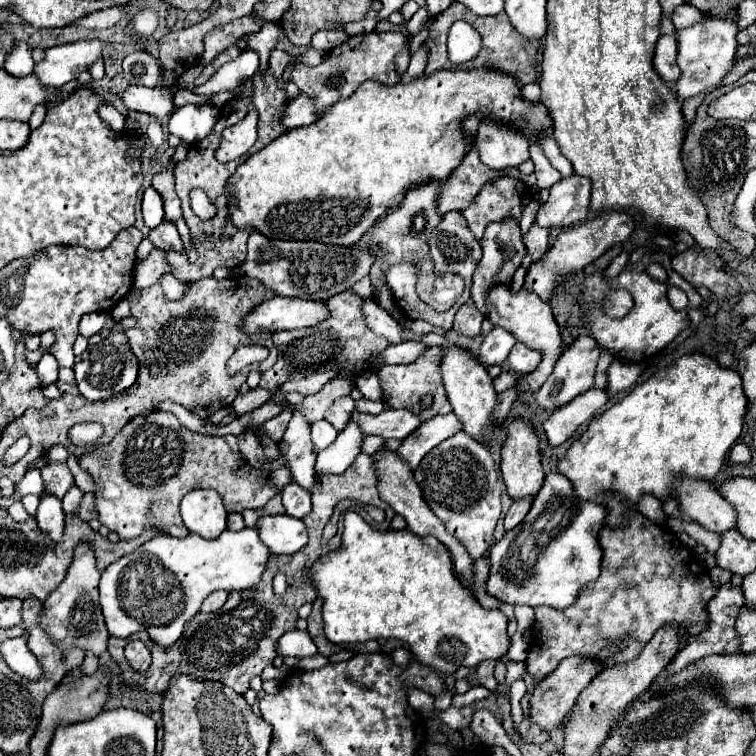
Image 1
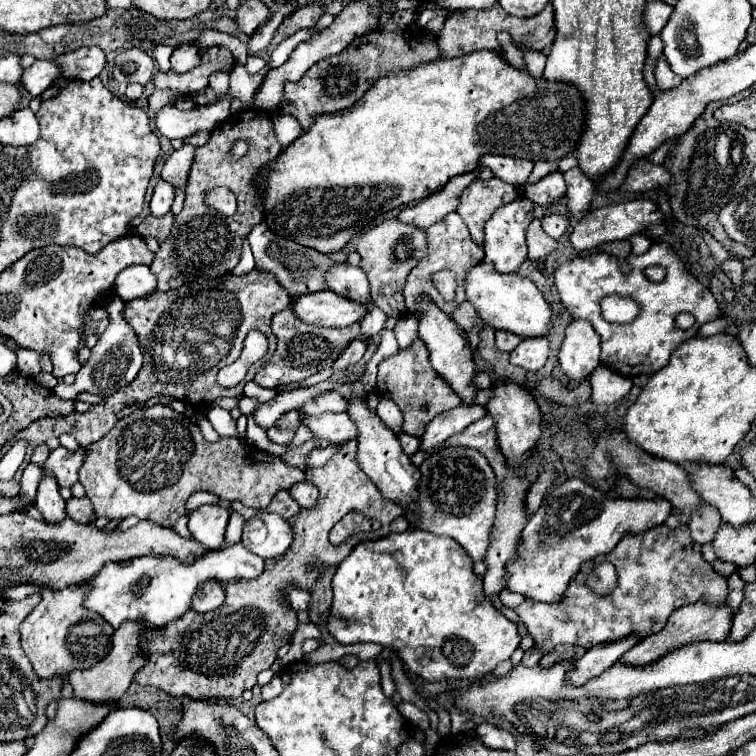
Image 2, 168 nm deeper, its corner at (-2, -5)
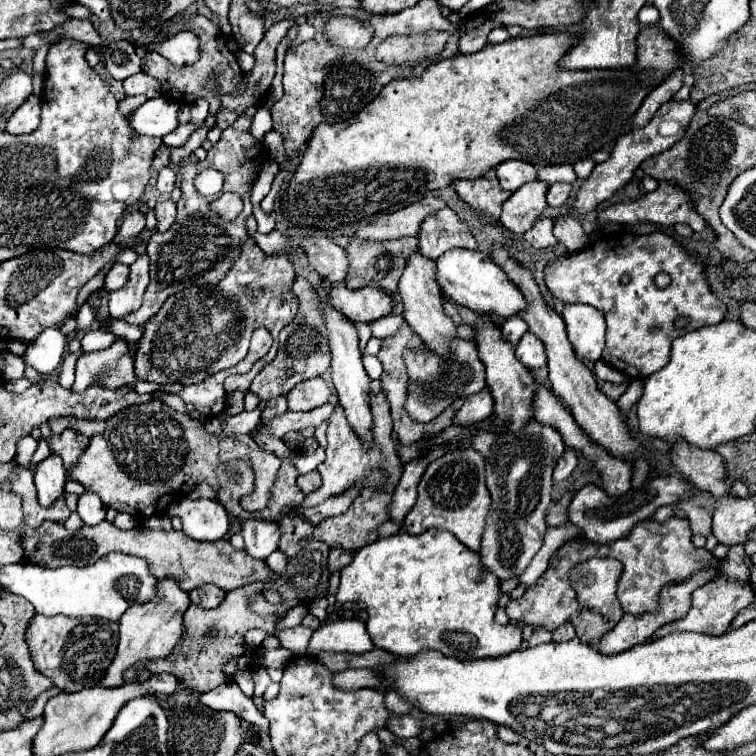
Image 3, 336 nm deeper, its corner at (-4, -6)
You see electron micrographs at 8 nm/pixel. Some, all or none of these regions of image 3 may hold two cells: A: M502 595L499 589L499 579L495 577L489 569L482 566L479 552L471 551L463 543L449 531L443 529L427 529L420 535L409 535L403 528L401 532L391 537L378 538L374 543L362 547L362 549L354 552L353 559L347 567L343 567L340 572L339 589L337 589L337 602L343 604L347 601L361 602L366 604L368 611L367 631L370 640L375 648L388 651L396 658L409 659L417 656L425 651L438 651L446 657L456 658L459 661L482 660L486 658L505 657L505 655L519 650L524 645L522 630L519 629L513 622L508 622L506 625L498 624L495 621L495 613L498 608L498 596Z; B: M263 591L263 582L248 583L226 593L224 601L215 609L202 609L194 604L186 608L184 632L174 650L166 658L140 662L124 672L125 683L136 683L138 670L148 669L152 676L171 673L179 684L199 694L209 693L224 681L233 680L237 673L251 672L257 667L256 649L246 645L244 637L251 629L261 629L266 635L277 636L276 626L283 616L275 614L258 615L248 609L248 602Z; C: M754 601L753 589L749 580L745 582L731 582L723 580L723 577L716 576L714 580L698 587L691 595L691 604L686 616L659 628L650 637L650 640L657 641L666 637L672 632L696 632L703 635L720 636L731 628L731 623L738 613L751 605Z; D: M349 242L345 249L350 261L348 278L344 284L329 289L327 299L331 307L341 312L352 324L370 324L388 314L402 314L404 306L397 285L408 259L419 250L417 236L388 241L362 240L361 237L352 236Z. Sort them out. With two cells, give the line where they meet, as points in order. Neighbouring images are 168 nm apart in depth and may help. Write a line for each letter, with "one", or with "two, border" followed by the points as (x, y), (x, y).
A: one
B: one
C: one
D: two, border (342, 285), (349, 288), (376, 286), (385, 290), (392, 299), (391, 313)

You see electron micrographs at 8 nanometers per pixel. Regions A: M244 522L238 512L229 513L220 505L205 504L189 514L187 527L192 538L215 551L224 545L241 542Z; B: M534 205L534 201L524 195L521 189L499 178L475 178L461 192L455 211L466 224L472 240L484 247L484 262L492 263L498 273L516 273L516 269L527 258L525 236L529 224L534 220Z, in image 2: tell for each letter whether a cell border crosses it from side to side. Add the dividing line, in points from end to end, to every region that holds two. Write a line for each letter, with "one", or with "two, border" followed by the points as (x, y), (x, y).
A: two, border (229, 513), (224, 532), (225, 544)
B: two, border (523, 194), (504, 203), (491, 214), (484, 223), (483, 245)

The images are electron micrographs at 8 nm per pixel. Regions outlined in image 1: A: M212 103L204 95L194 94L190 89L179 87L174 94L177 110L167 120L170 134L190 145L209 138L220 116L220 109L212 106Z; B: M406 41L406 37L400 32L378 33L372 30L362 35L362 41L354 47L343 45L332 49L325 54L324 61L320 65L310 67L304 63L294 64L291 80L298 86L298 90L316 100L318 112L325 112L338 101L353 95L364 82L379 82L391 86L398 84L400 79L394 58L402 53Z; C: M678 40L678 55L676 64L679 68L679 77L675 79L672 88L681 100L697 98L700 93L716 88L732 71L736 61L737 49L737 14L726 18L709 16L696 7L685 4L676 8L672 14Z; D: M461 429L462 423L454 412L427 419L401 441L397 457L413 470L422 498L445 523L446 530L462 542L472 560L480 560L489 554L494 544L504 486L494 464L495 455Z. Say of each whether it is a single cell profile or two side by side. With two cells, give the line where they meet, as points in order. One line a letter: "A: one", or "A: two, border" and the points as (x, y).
A: two, border (211, 106), (208, 103), (187, 103), (177, 109)
B: one
C: two, border (709, 16), (701, 22), (676, 31)
D: two, border (461, 430), (458, 430), (434, 446), (421, 459), (414, 470)

